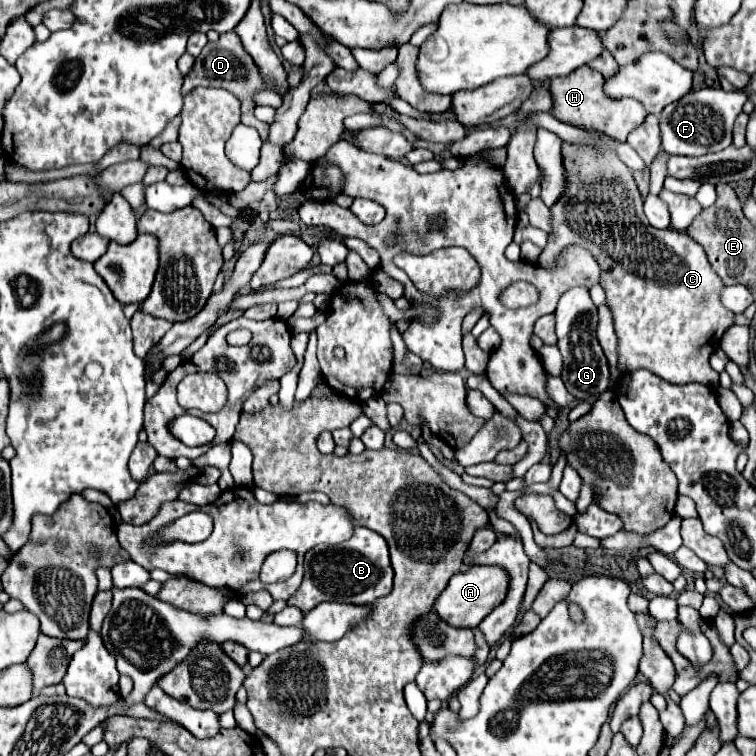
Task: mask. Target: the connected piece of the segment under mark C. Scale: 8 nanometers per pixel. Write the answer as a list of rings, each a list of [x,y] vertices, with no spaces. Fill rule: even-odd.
[[[563,144],[563,164],[565,164],[565,170],[567,170],[567,180],[569,180],[569,188],[565,192],[565,196],[551,208],[553,212],[553,234],[549,238],[549,244],[547,248],[541,252],[539,256],[539,264],[545,266],[545,268],[555,268],[557,264],[557,258],[559,254],[569,248],[569,246],[581,246],[581,248],[587,248],[593,258],[597,260],[597,264],[601,266],[601,286],[605,290],[605,296],[607,296],[607,306],[613,314],[613,320],[615,320],[615,332],[619,332],[619,368],[623,372],[631,372],[631,370],[639,370],[639,368],[645,368],[645,370],[651,370],[655,372],[659,378],[663,380],[669,380],[671,384],[689,384],[689,382],[699,382],[699,384],[705,384],[713,390],[719,390],[719,372],[715,372],[711,366],[709,366],[709,356],[719,348],[719,342],[721,342],[721,336],[725,334],[725,330],[729,330],[733,324],[735,324],[735,314],[729,312],[723,304],[721,304],[721,288],[725,288],[723,280],[713,272],[707,256],[705,256],[705,250],[701,248],[701,244],[697,244],[691,236],[685,236],[685,232],[677,232],[677,230],[657,230],[649,224],[649,220],[645,220],[643,216],[643,200],[639,196],[639,190],[635,186],[635,180],[631,176],[631,170],[617,158],[617,154],[613,152],[599,152],[595,148],[589,148],[589,146],[575,146],[575,144]]]

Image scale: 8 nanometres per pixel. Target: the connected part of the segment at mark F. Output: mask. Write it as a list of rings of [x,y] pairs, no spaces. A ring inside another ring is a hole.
[[[705,86],[669,104],[659,118],[663,150],[667,154],[679,154],[679,156],[703,156],[731,146],[733,122],[739,116],[741,106],[745,102],[747,96],[743,92],[725,92],[719,86]]]

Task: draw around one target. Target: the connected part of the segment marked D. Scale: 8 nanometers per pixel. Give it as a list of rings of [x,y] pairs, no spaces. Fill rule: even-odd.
[[[235,32],[221,34],[217,42],[207,42],[205,48],[201,50],[201,54],[195,58],[195,64],[193,64],[191,72],[185,76],[183,94],[191,92],[197,86],[217,86],[217,88],[225,88],[225,90],[233,92],[241,100],[241,110],[243,110],[241,122],[247,124],[247,126],[251,126],[251,114],[253,114],[253,108],[255,108],[255,102],[251,100],[251,96],[253,96],[253,92],[265,88],[263,78],[257,72],[257,66],[253,64],[251,56],[243,50],[241,40]]]

